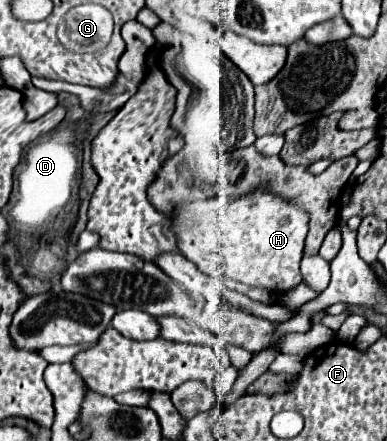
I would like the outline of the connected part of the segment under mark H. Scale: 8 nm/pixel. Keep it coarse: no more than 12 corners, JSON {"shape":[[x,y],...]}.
{"shape":[[263,192],[189,204],[179,250],[229,288],[301,282],[309,216]]}

